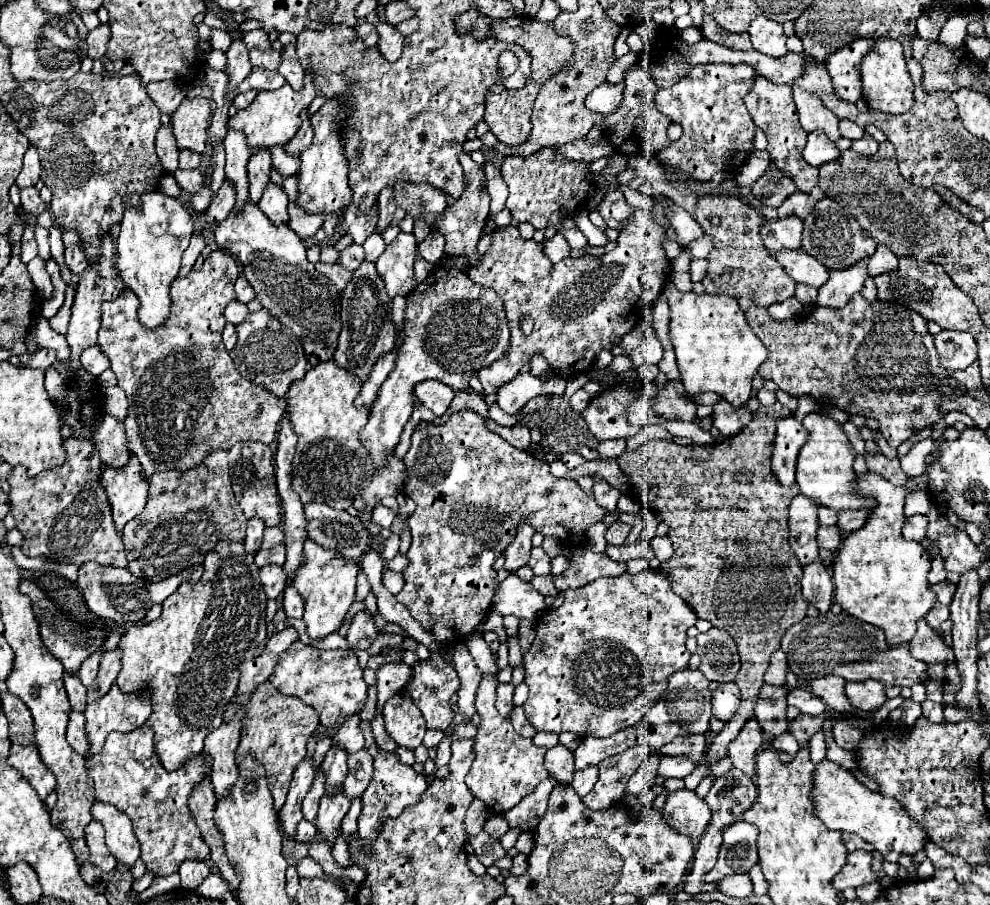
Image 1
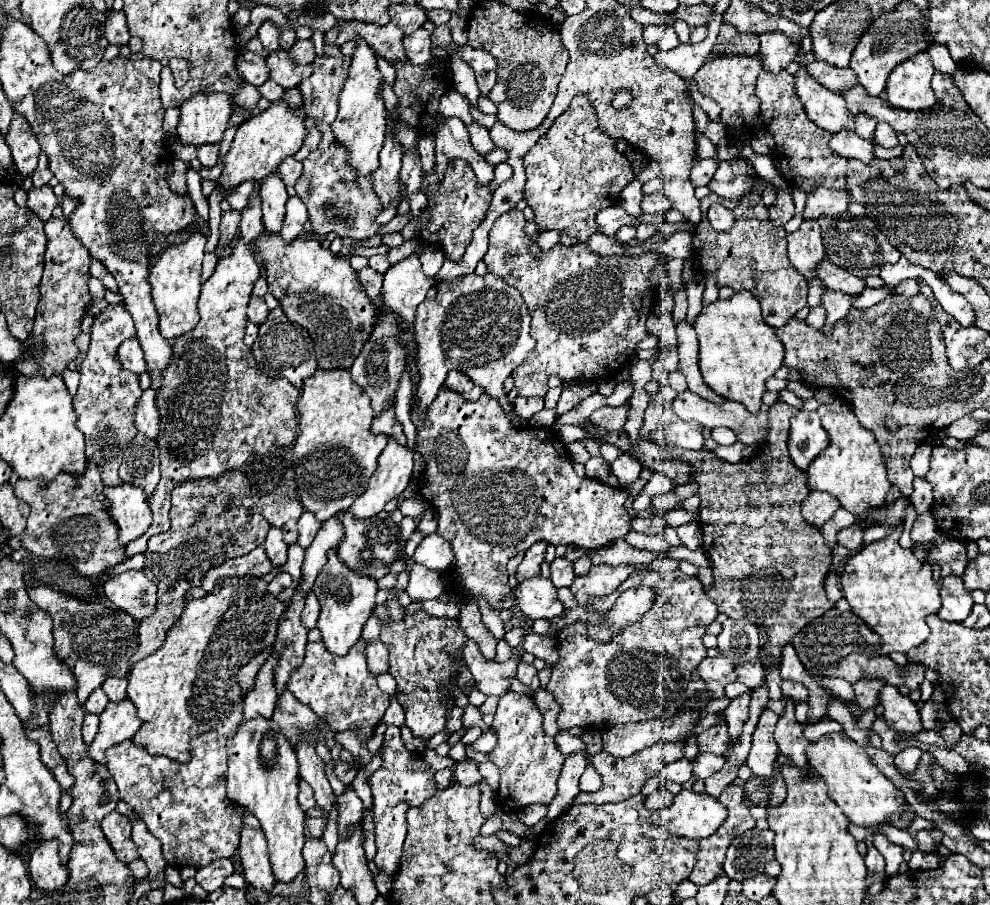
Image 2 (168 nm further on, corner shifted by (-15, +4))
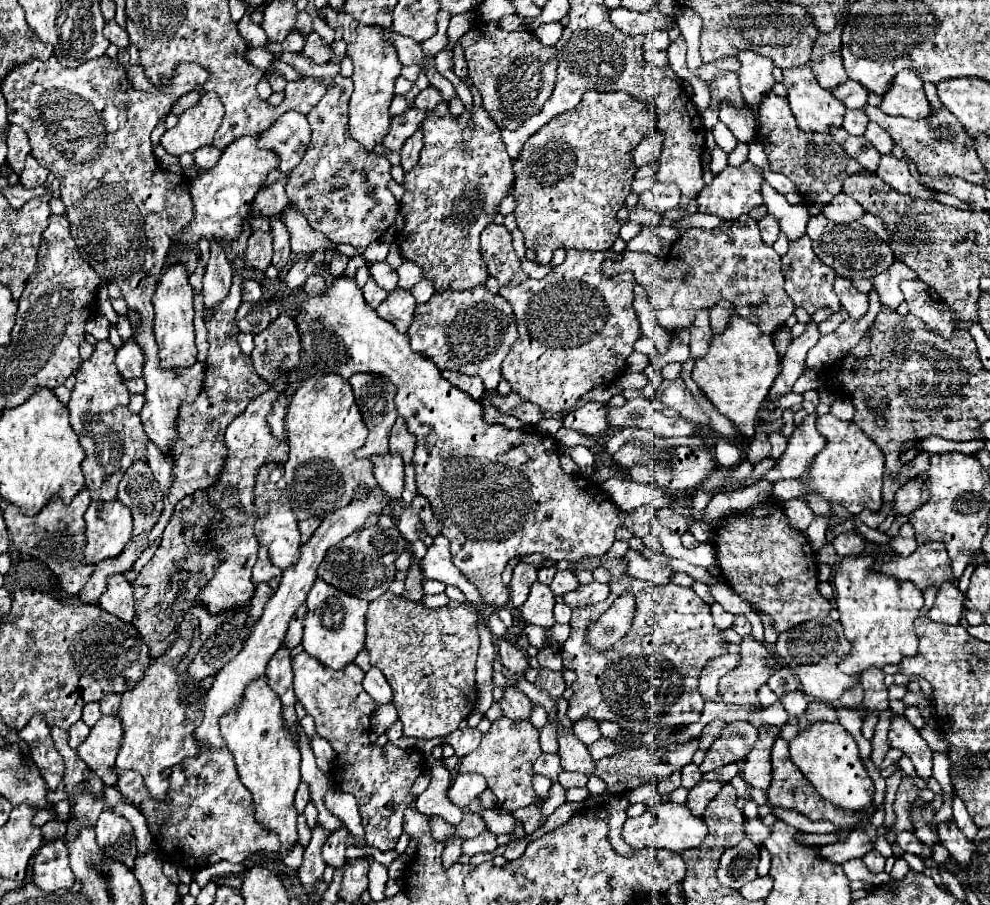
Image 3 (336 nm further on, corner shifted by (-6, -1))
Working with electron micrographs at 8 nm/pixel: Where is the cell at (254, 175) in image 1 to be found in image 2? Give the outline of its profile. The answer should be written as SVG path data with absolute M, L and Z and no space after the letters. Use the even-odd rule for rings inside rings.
M271 172L261 182L261 200L263 200L263 224L267 232L279 232L285 216L285 202L287 202L285 184L279 172Z

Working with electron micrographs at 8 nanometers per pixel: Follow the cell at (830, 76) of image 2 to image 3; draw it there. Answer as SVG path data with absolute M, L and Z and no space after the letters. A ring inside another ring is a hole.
M850 79L844 85L836 87L832 91L832 95L838 97L846 105L846 109L862 109L868 103L866 89L862 89L862 85L858 85L858 81L850 81Z

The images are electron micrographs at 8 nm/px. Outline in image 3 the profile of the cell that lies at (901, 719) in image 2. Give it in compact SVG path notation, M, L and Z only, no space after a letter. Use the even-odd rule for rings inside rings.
M894 717L888 741L890 747L900 749L906 757L912 759L918 777L928 783L928 779L932 777L932 751L928 743L920 737L920 733L904 717Z

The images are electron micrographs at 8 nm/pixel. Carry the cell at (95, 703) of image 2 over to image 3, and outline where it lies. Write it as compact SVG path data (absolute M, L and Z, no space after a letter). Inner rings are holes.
M88 703L88 705L84 707L82 721L84 721L88 727L92 727L100 717L102 717L102 711L100 711L100 705L98 705L98 703Z

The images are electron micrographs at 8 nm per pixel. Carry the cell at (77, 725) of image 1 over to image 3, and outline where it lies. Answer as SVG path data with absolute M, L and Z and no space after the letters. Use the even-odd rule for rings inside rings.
M76 721L76 723L68 729L68 735L70 735L68 745L70 745L72 749L78 749L78 745L84 743L84 739L88 737L88 733L90 733L90 727L86 727L84 721Z

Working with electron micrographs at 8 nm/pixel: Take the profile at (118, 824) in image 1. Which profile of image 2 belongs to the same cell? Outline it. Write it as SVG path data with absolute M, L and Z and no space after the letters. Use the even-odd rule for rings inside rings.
M119 800L115 810L131 820L131 826L133 826L131 838L133 838L137 850L139 850L139 856L145 860L145 864L147 864L147 868L149 868L151 888L163 888L163 884L165 884L163 868L165 868L167 864L165 864L163 856L161 856L161 842L149 834L149 830L147 830L147 826L143 824L143 820L141 820L139 816L135 816L135 810L129 808L127 802Z

